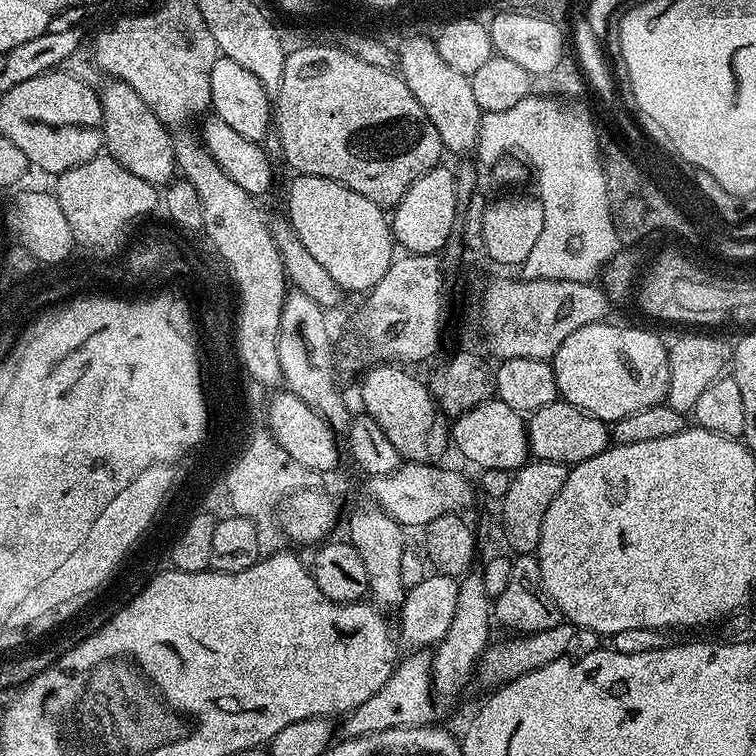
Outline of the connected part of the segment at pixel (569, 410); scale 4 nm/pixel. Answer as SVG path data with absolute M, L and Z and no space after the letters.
M559 398L550 406L542 406L542 410L531 413L526 423L528 451L537 460L571 466L586 462L586 458L594 458L594 454L602 454L610 446L610 428L605 421Z

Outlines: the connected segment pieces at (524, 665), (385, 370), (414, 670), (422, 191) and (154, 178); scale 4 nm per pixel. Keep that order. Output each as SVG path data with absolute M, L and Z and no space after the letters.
M561 622L550 630L516 634L511 637L509 644L489 643L484 649L478 665L478 676L481 676L491 686L509 684L511 680L517 680L522 674L530 670L538 670L542 666L550 666L550 662L565 658L579 658L595 652L598 647L596 633L586 630L577 624Z
M381 362L369 367L360 384L360 400L364 403L363 411L390 438L394 450L398 450L401 461L413 464L437 463L447 448L450 448L450 424L440 405L432 397L423 379L408 373L409 369L392 362Z
M414 650L410 656L401 659L392 671L392 676L374 694L374 698L366 698L362 706L358 706L352 712L343 717L338 732L345 740L353 740L366 734L378 734L382 730L394 730L395 728L419 728L433 723L432 704L432 652L428 650Z
M445 166L431 168L422 174L402 194L395 208L390 212L390 223L395 243L400 244L405 253L417 256L430 256L439 253L451 239L454 220L458 218L458 201L456 199L456 177L453 169Z
M109 79L107 83L98 92L107 155L126 166L130 174L138 174L138 178L157 186L167 185L178 172L172 149L173 133L164 127L162 121L146 106L146 102L142 102L142 98L138 98L138 93L126 86L126 82Z

